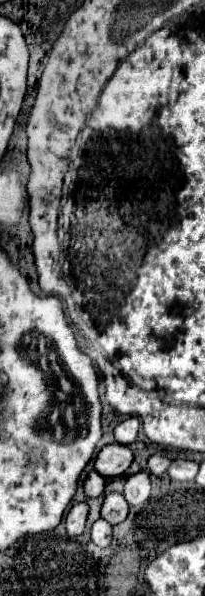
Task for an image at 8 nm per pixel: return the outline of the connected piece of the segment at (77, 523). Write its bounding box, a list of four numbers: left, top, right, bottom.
[65,503,89,535]

